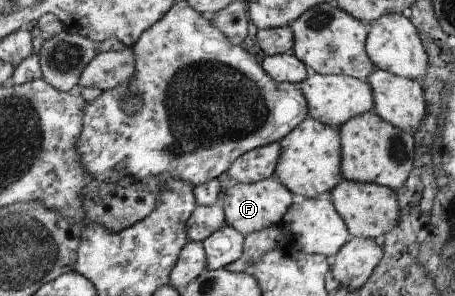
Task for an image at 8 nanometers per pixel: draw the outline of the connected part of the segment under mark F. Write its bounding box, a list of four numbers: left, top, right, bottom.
[222,174,294,235]

